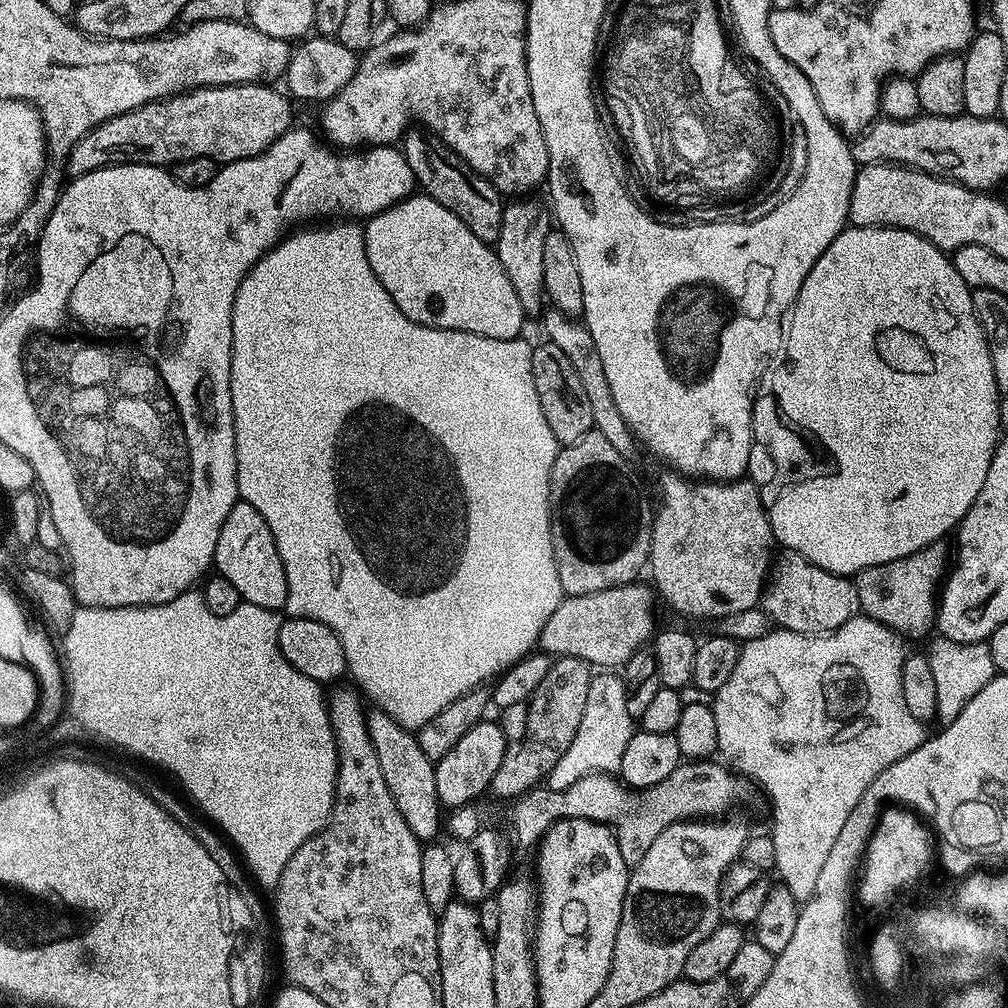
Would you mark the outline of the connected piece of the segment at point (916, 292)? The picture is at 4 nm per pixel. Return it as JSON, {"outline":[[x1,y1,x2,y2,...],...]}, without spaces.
{"outline":[[845,227,834,242,826,246,818,262,814,262,802,282,802,290,798,290,798,298,784,313,784,369,759,385,752,402,752,449,747,475,770,497,766,504,768,521,775,543,781,549,797,551,822,570,852,578,870,566,906,558,943,541,944,535,948,531,949,535,970,506,974,506,974,498,978,498,978,490,982,490,982,482,986,482,986,470,990,470,992,455,1002,436,1002,393,994,382,994,366,990,362,984,331,976,317,972,294,973,289,962,282,962,274,958,274,945,249,904,228]]}

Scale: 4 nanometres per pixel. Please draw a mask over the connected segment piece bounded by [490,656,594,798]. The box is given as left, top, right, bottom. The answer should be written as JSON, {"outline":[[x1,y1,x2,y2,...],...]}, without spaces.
{"outline":[[561,656,553,663,550,674,538,682,538,690,534,690,530,698,503,709,506,754,502,756,502,766,498,766,498,774,492,779,491,795,515,798,547,779,578,732,593,675,586,661]]}

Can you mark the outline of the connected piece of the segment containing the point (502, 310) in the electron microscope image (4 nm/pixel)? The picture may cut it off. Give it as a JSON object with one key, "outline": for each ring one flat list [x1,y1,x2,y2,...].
{"outline":[[413,194,405,200,399,200,385,212,379,212,363,225,366,258,370,262,370,270,382,282,386,294,415,324,425,324,431,328,446,330,462,330,470,334,478,334,486,338,502,338,514,340,521,335,526,313,522,302,518,302,518,294,514,294,514,286,510,286,510,278,500,265,495,251,482,243,472,231,442,202,427,194]]}

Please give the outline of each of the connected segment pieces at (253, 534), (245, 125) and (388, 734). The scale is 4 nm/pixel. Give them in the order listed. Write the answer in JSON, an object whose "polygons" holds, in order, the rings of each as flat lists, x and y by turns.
{"polygons":[[[238,502,232,507,230,514,226,514,226,522,222,522,222,530,218,534,214,568,219,575,226,578,226,582,230,582,230,586,234,586,234,590,238,590,241,601,245,604,280,610,283,604,285,607,289,603,289,569,286,567,286,561,278,554,276,543,270,534,270,526,266,526,266,518,262,518,262,514,254,510,254,506]],[[267,83,222,85,220,87,197,86,181,91,162,100,154,100,129,112,118,114,89,130,68,151,66,167,68,176,75,178,112,164,154,164,171,166,178,160,190,158,210,158,217,165,232,164,235,160,245,160,265,152,282,133,293,127,292,108,289,97,283,91,275,92,267,88]],[[379,710,367,713,366,721,370,742,378,754,378,766,382,766,382,778,390,786,390,794,398,806,398,814,406,818,406,826,421,842,432,842,442,832,442,805,438,798,436,785,436,766,433,760,423,753,417,740,417,733,411,728,404,728,390,714]]]}

